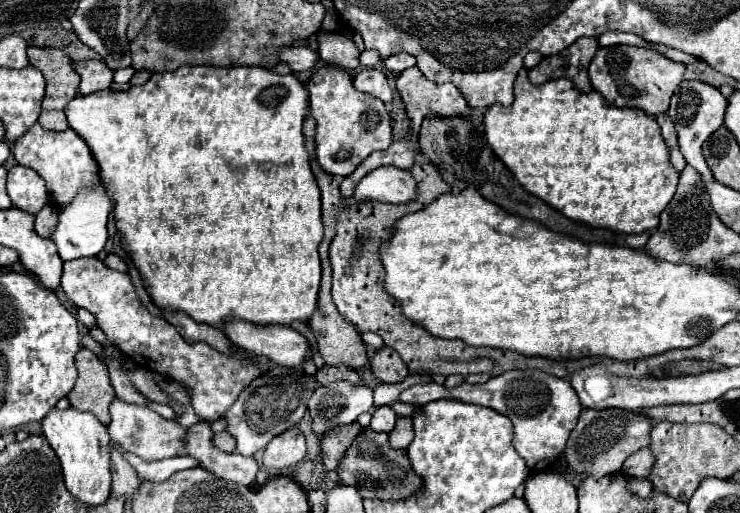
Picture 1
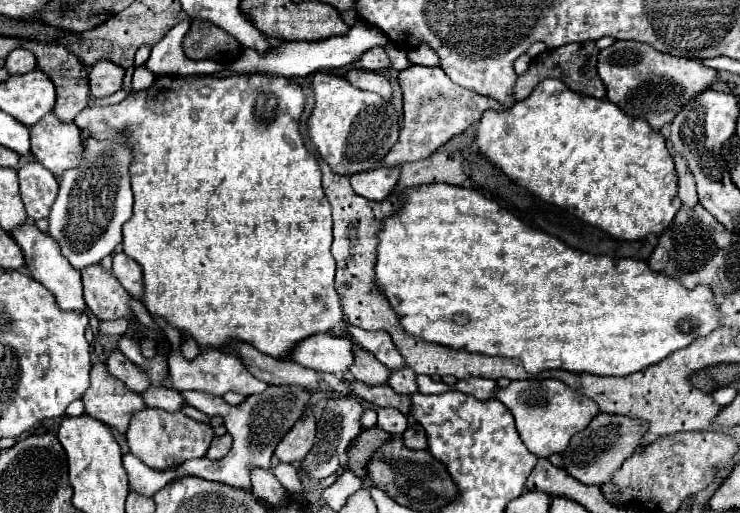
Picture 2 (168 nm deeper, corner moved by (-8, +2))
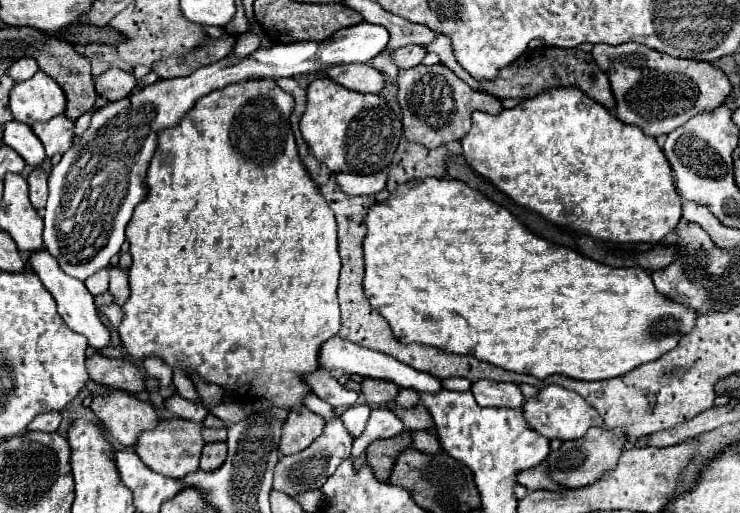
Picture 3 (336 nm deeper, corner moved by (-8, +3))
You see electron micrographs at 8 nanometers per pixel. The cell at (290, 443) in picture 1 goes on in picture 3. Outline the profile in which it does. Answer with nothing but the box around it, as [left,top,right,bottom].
[280,406,326,456]

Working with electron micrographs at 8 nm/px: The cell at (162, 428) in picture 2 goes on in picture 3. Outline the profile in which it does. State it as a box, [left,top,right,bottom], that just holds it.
[134,418,204,478]

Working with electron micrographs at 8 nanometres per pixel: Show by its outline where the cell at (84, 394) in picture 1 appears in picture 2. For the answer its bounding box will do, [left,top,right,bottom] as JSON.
[82,363,146,435]

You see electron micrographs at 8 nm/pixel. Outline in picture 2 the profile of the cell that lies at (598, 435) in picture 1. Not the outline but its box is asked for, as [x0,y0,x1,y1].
[562,413,646,485]

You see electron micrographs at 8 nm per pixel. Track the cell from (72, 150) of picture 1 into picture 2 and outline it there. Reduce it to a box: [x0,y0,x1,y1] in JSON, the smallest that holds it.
[30,113,82,177]

